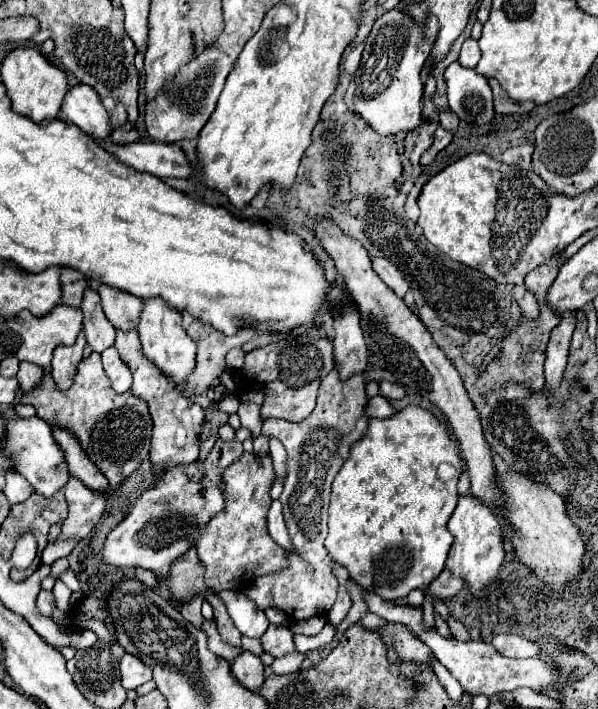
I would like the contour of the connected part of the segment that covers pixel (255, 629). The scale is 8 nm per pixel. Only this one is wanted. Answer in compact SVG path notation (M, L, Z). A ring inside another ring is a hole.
M223 591L223 593L217 593L217 595L227 605L227 611L231 615L235 627L241 631L241 635L253 637L253 639L261 639L263 637L263 633L269 627L269 621L267 621L267 617L265 617L263 611L259 611L239 591Z

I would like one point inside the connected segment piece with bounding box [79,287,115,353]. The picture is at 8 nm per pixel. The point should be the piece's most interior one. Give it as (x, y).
(100, 333)

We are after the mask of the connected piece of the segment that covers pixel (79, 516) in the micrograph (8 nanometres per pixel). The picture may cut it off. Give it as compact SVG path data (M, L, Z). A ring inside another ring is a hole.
M69 477L71 481L65 485L65 501L69 505L69 515L63 523L63 529L61 529L61 535L59 537L79 537L83 539L93 527L95 523L101 519L103 511L105 511L105 501L107 501L107 491L93 491L89 487L85 487L77 477Z

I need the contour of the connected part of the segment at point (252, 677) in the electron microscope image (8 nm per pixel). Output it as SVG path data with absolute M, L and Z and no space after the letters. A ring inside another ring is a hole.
M241 651L231 665L231 671L239 679L239 683L243 683L243 687L247 687L251 691L257 691L265 681L263 663L251 651Z

